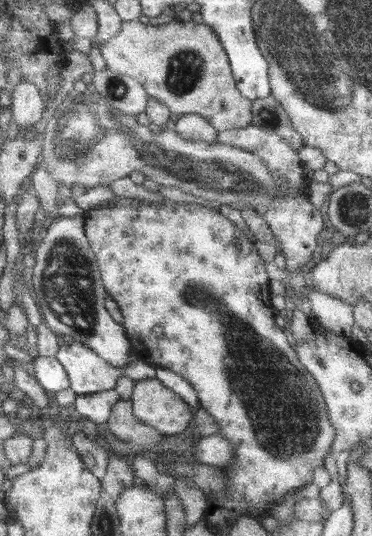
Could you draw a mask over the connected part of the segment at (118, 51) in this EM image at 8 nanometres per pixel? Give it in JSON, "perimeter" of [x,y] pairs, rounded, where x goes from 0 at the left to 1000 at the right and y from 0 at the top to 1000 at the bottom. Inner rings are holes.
{"perimeter":[[[470,34],[414,49],[379,45],[371,37],[328,39],[320,58],[266,82],[263,91],[288,129],[363,147],[401,183],[430,188],[470,215],[511,211],[548,218],[581,244],[653,239],[672,231],[672,188],[637,172],[602,88],[546,41],[484,41]]]}

